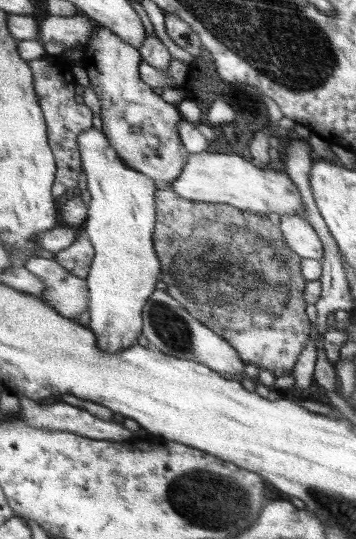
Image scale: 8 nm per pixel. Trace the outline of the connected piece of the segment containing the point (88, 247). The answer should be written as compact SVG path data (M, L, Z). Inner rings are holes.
M81 234L71 246L56 252L54 260L63 265L68 272L86 279L93 257L94 248L91 241L85 234Z

